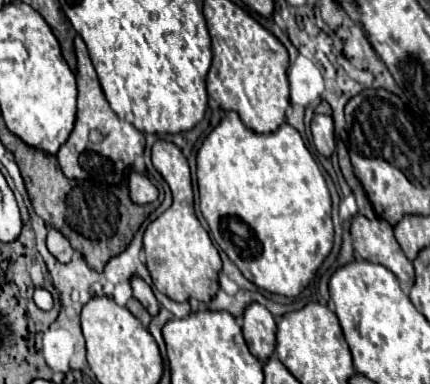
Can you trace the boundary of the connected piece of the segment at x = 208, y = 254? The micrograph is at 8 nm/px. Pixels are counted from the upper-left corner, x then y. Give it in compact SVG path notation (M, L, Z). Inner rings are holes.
M157 139L151 147L151 161L171 187L173 205L155 221L151 221L143 233L143 251L147 257L145 265L155 287L169 299L187 301L195 297L199 301L209 301L219 289L217 275L221 271L221 259L207 231L193 213L193 187L187 159L177 145L165 139Z

